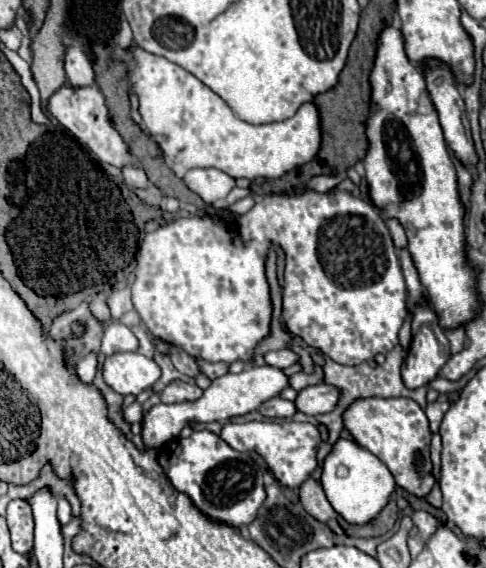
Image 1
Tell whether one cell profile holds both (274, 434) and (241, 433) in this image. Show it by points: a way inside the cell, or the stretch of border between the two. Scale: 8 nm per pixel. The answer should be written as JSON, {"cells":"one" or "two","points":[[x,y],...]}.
{"cells":"one","points":[[257,429]]}

